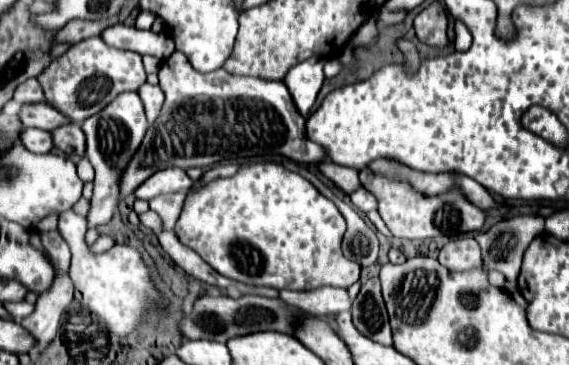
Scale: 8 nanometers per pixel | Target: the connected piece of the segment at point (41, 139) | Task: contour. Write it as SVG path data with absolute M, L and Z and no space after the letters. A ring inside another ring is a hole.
M23 129L19 135L19 141L31 151L31 153L49 153L53 149L53 143L49 139L47 131L41 129Z

